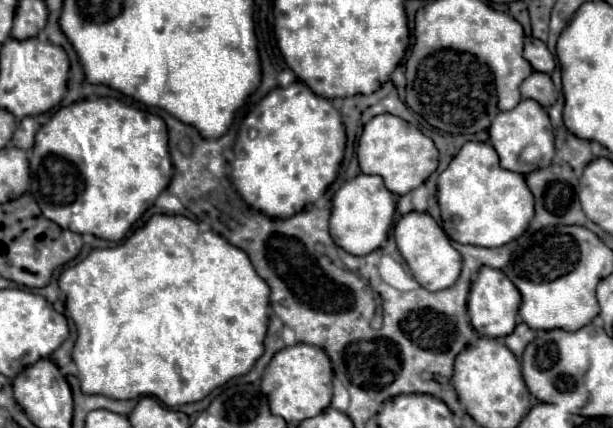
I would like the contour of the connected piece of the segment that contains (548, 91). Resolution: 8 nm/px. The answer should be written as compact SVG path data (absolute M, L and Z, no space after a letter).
M532 72L522 82L520 92L522 92L522 98L538 100L538 104L542 104L544 108L550 108L556 102L556 98L558 98L558 92L556 92L550 76L542 74L542 72Z

